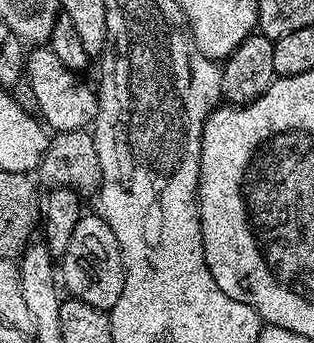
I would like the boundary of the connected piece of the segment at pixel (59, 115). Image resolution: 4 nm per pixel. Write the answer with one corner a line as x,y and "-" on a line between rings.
36,46
28,54
25,81
37,97
38,114
42,122
52,132
81,131
94,124
95,114
99,112
99,97
96,88
92,84
90,87
76,72
65,69
65,65
57,61
50,46

